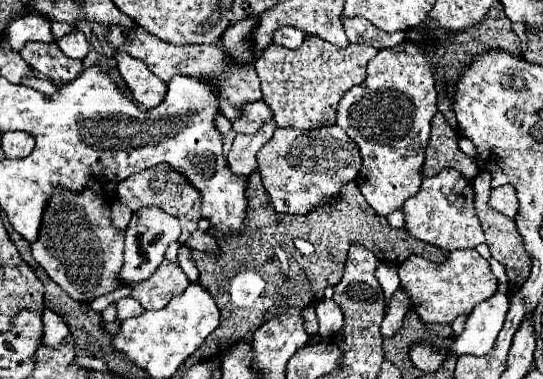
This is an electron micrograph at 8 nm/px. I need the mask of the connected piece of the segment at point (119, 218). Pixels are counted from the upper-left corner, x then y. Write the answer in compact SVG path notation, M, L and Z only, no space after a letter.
M114 201L112 203L112 217L114 217L114 225L118 225L118 229L126 229L130 217L132 217L132 211L122 205L120 201Z

